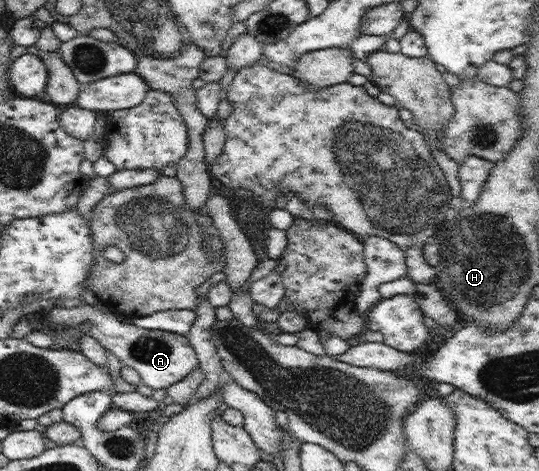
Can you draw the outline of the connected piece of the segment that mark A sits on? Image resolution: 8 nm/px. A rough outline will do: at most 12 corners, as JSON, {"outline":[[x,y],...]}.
{"outline":[[97,301],[53,307],[56,326],[91,333],[142,384],[167,389],[198,357],[187,337],[124,324]]}

